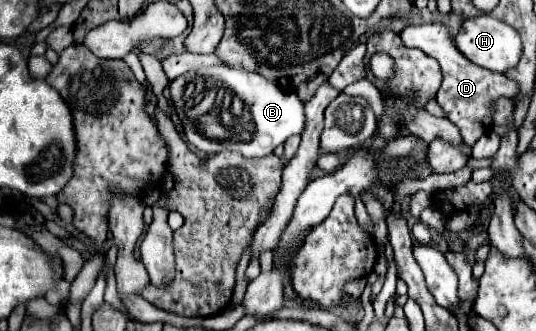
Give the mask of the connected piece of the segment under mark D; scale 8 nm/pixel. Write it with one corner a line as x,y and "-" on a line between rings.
443,23
409,25
403,29
401,37
407,47
417,47
417,49
425,51
429,57
439,61
441,71
443,71
443,83
437,91
437,103
441,105
445,117
457,125
465,145
473,147
483,133
491,131
491,121
493,121
497,99
517,97
517,83
509,81
509,77
505,77
501,73
487,71
487,69
471,63
461,51
455,49
455,43
449,37
449,31

